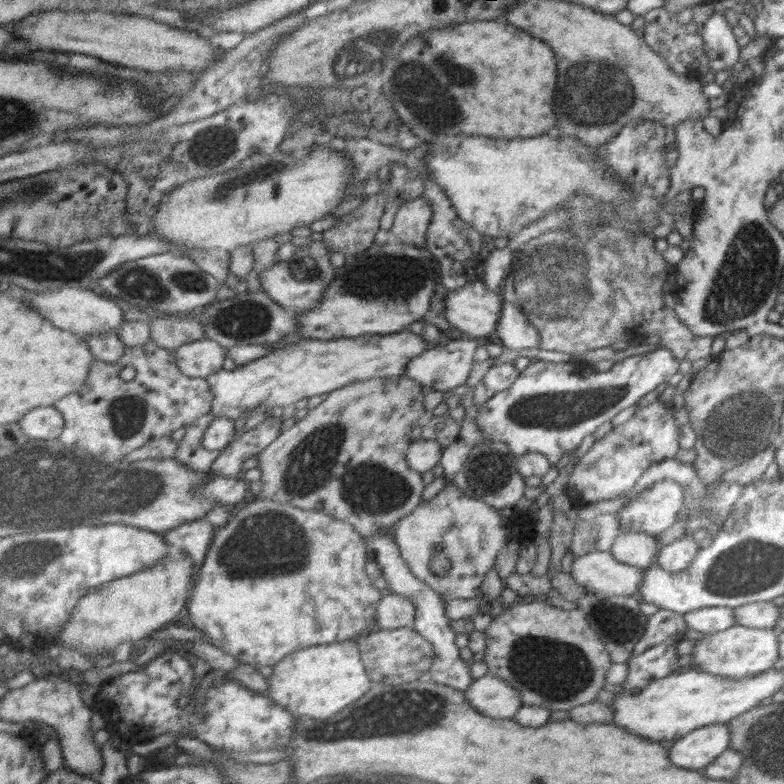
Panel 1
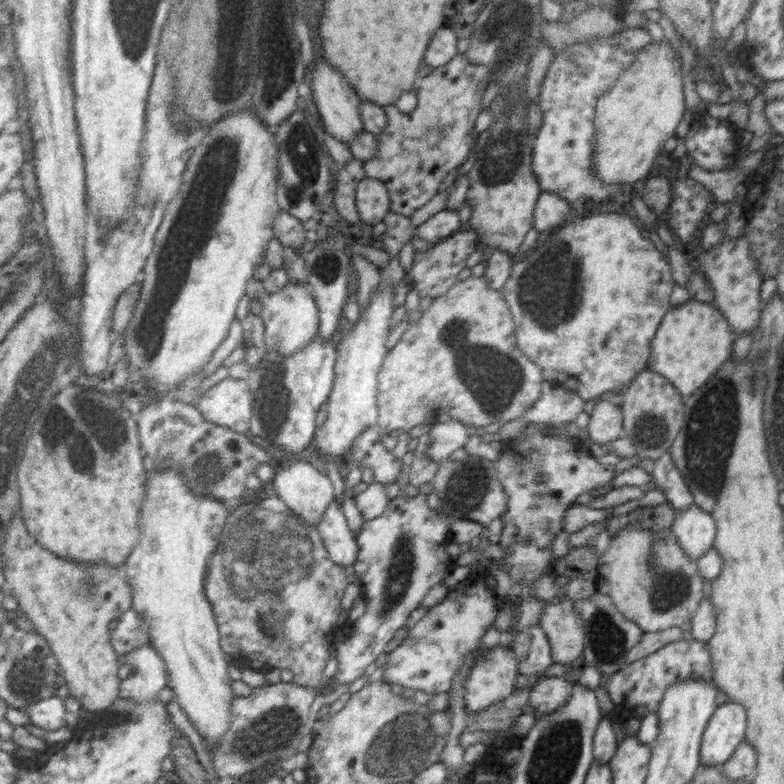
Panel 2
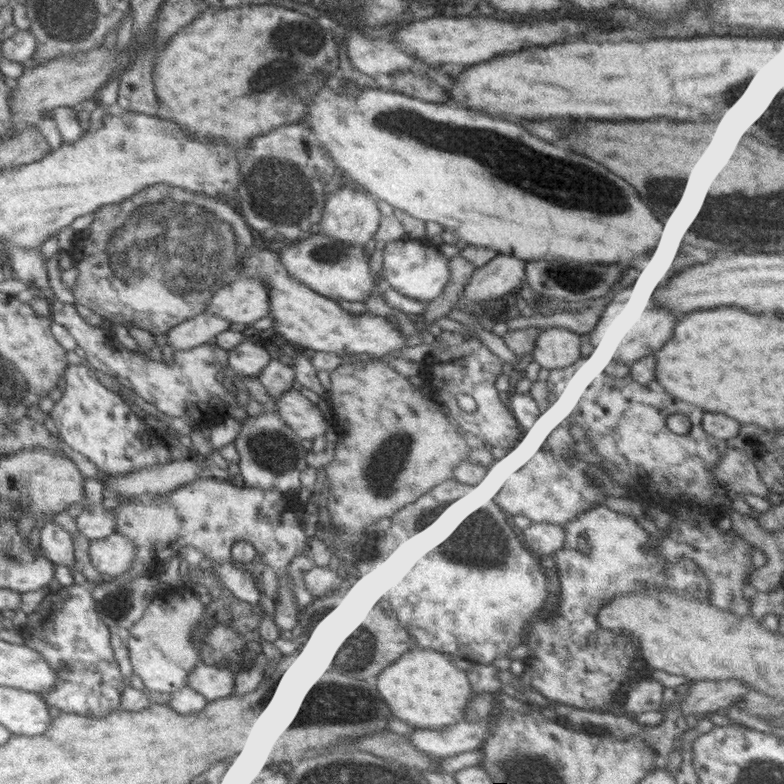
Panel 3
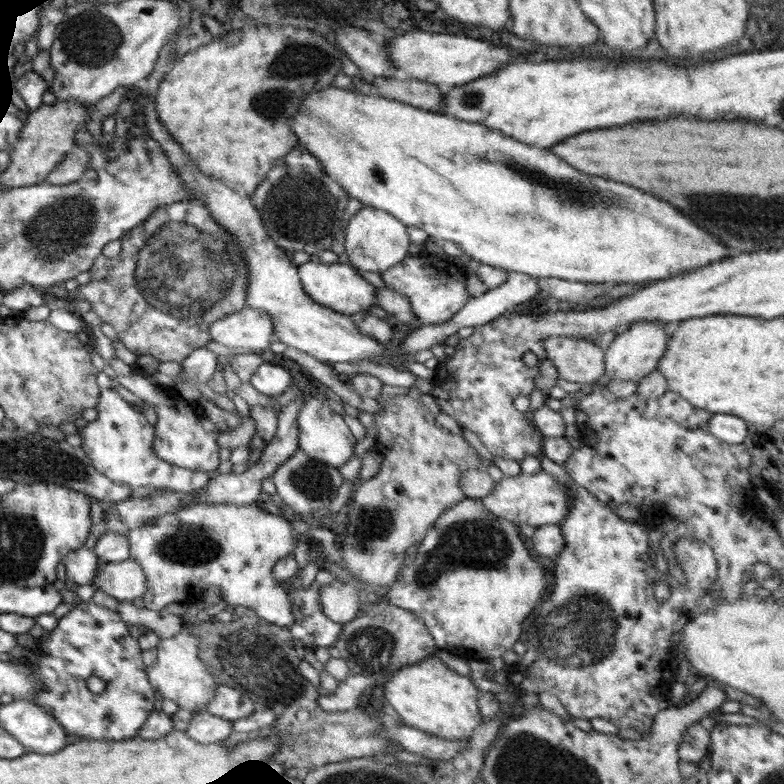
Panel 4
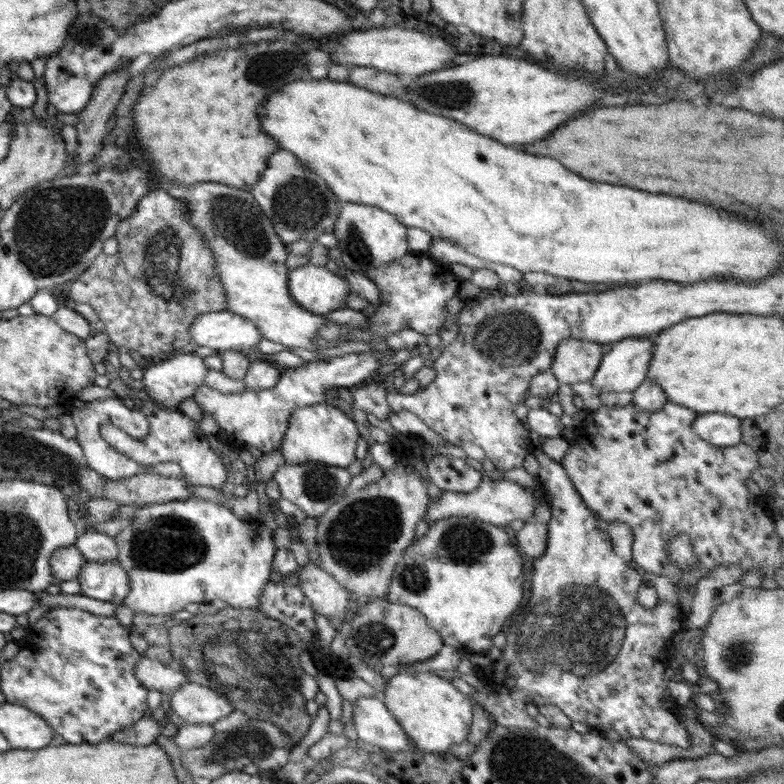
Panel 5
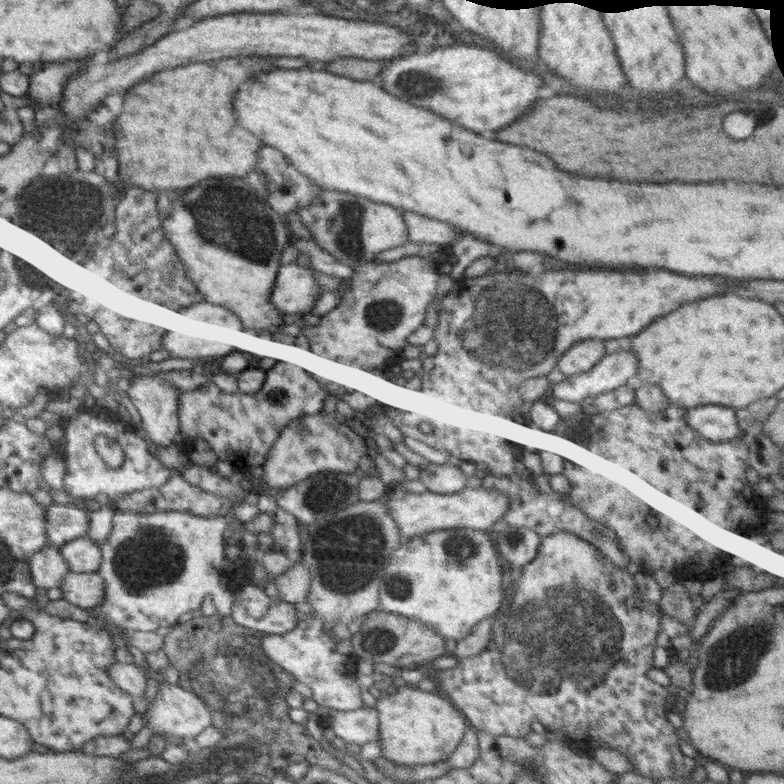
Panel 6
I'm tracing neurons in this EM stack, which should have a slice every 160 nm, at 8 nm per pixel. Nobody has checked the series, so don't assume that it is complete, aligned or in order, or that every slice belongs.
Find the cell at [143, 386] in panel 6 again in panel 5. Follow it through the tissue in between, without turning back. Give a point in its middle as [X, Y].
[169, 383]

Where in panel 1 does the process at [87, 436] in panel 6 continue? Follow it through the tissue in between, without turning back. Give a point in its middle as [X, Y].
[614, 463]

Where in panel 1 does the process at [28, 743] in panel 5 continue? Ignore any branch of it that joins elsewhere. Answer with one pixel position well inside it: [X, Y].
[698, 748]

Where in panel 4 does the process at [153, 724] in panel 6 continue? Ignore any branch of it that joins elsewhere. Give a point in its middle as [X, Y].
[229, 702]

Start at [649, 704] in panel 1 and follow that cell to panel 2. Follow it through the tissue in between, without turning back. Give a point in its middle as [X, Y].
[675, 753]

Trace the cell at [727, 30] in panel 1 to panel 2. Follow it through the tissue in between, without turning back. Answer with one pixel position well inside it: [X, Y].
[49, 714]

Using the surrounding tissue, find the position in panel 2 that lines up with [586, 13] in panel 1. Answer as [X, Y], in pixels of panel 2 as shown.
[4, 569]

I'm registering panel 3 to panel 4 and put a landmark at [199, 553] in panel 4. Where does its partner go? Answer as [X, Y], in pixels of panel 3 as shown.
[167, 530]

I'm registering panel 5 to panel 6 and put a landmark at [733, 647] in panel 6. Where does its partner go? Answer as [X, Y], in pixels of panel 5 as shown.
[737, 638]

